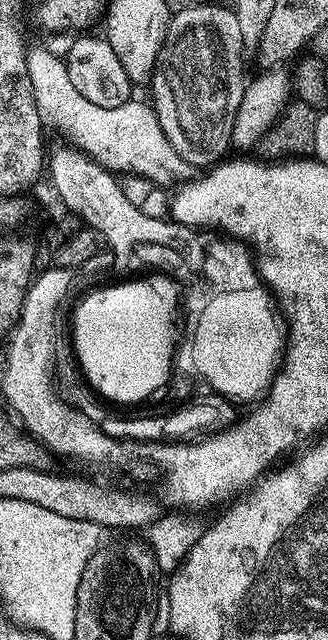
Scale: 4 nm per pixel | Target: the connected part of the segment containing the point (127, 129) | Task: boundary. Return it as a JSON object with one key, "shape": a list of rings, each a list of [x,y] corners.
{"shape":[[[41,46],[28,53],[29,73],[32,74],[37,89],[37,107],[41,109],[42,117],[58,120],[62,128],[73,138],[72,143],[81,151],[86,152],[92,159],[114,174],[132,174],[152,180],[154,185],[184,182],[194,175],[195,169],[179,154],[175,154],[175,146],[167,142],[163,134],[163,126],[159,126],[159,118],[154,114],[148,103],[140,104],[137,98],[130,98],[123,106],[108,108],[95,106],[95,102],[87,102],[75,86],[71,86],[69,65],[62,57],[51,54],[48,47]]]}

